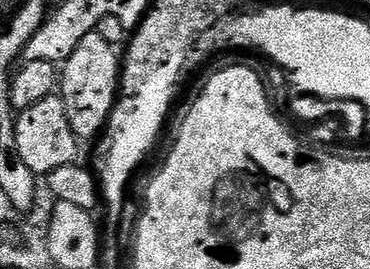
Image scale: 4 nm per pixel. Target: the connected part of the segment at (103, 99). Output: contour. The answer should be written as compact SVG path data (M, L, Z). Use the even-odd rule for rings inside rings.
M91 33L74 48L58 74L58 93L66 104L68 119L77 139L95 139L108 124L118 97L122 62L117 47L106 44L102 36ZM117 54L117 58L116 58Z

